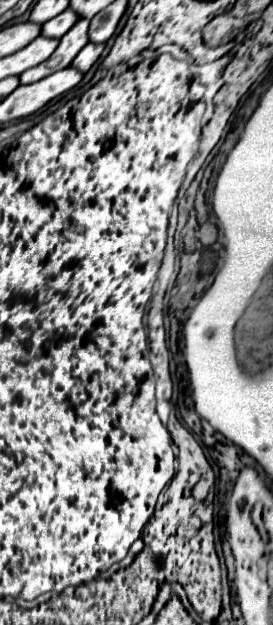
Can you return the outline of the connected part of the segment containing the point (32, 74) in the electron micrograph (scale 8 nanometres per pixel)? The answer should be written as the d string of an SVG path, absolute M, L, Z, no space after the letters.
M81 18L61 40L59 46L55 50L53 56L49 56L49 60L45 64L39 64L37 68L29 68L29 72L21 74L21 84L33 84L57 70L63 70L71 64L71 60L81 52L81 48L89 42L87 38L87 30L89 30L89 20Z

